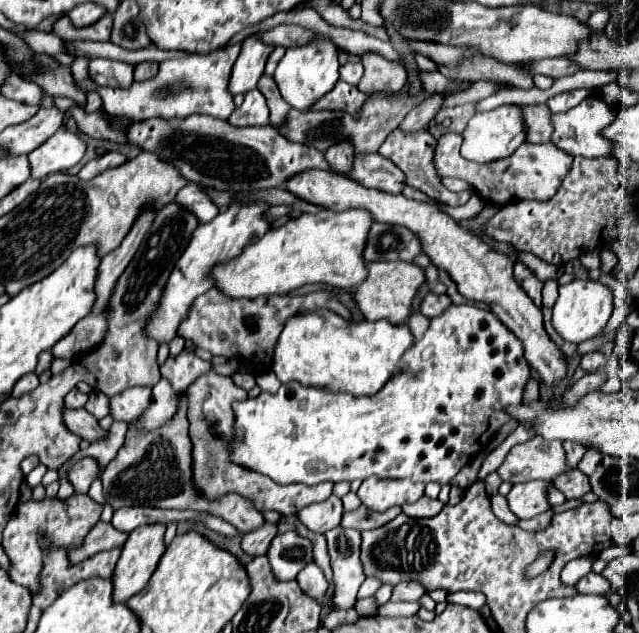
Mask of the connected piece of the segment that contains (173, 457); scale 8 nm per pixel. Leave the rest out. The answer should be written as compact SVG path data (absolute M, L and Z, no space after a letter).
M181 395L181 405L177 415L167 421L161 429L151 433L137 433L131 429L125 437L123 447L119 449L117 457L105 467L101 473L103 495L105 503L113 507L113 511L121 507L163 507L163 509L191 509L191 511L209 511L211 515L221 515L221 519L229 519L241 535L261 527L265 519L253 507L253 503L237 493L223 495L221 499L205 499L193 485L191 477L191 439L187 435L189 421L187 421L187 397Z

